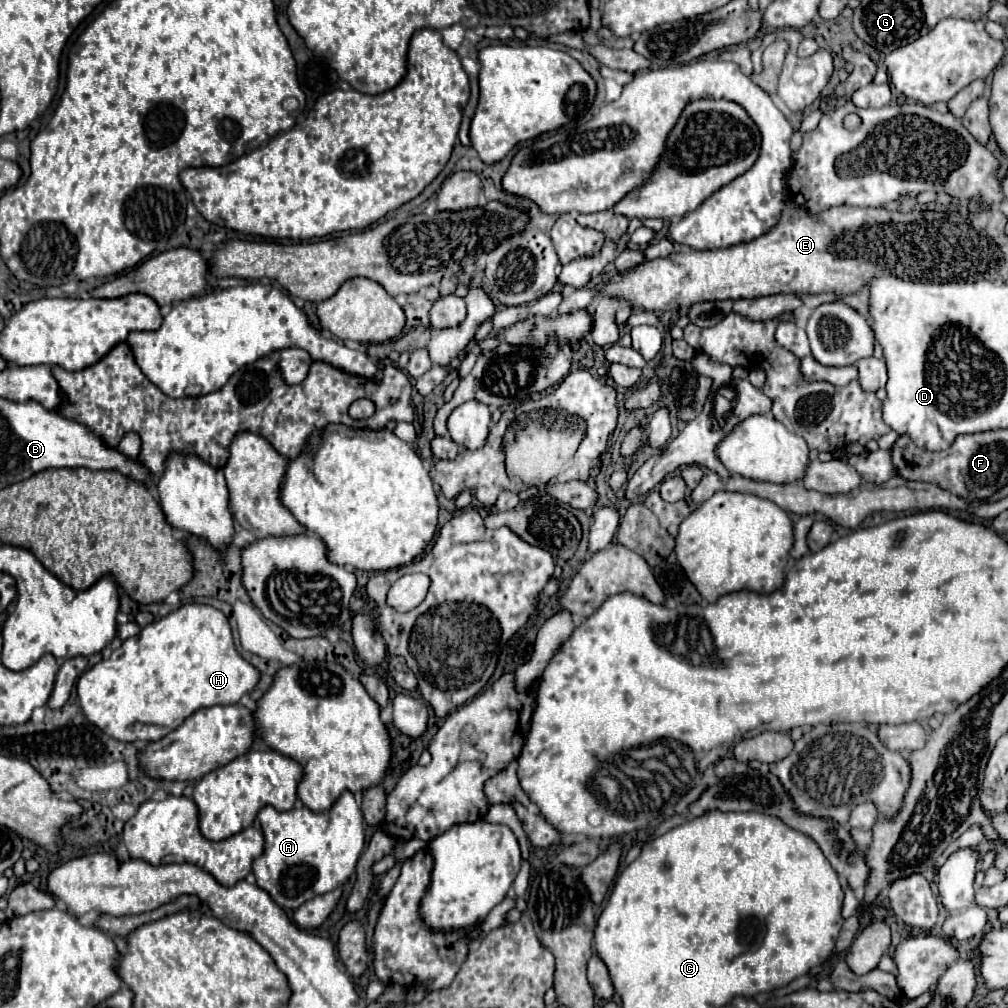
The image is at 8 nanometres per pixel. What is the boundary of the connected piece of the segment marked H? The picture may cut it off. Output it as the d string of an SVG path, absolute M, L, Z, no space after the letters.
M185 604L181 606L179 610L167 614L165 618L145 626L137 636L133 638L127 638L117 650L113 650L111 658L109 660L103 660L99 664L95 664L89 672L81 674L79 682L77 682L77 694L79 694L79 702L81 702L81 708L83 708L83 714L89 718L89 722L93 722L97 728L105 730L105 734L117 738L117 740L123 740L123 742L137 742L137 740L143 740L143 742L157 742L161 738L165 738L165 734L173 732L177 726L181 726L181 722L185 722L185 718L189 718L193 712L201 710L201 708L209 708L209 706L217 706L217 704L237 704L241 700L241 696L249 694L257 684L259 684L259 670L249 664L235 648L233 648L233 638L231 638L231 626L229 626L229 620L227 616L213 608L213 606L207 606L207 604Z

